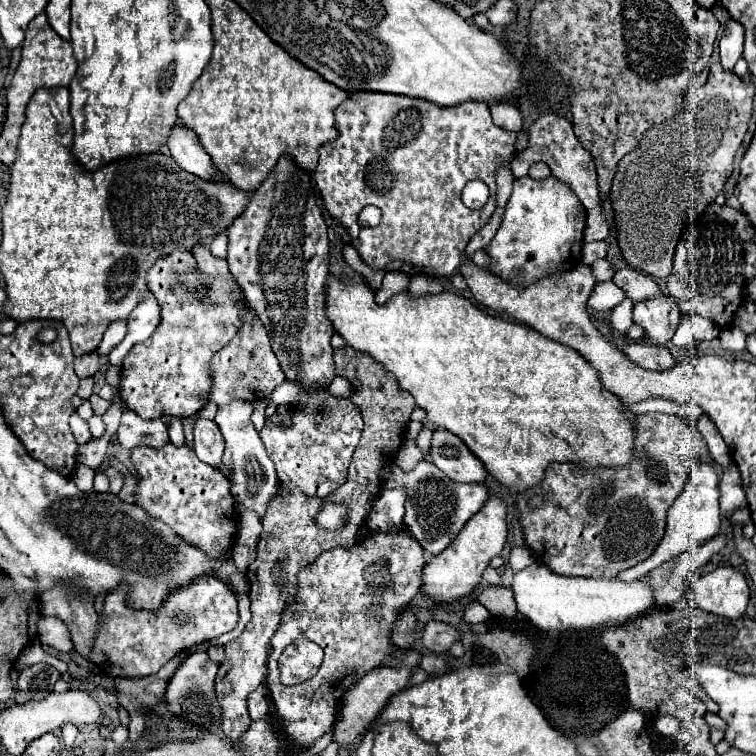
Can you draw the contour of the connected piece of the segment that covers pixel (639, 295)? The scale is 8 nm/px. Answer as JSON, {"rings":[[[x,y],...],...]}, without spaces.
{"rings":[[[631,267],[617,269],[613,283],[621,287],[627,293],[627,297],[633,301],[645,301],[645,299],[653,299],[661,295],[661,287],[649,275]]]}

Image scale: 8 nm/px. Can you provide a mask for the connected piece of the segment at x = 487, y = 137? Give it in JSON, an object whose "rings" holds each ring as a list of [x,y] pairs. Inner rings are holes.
{"rings":[[[377,91],[349,93],[349,97],[335,109],[335,129],[337,137],[319,147],[315,183],[323,195],[327,211],[349,229],[353,247],[359,251],[363,261],[379,269],[407,273],[409,277],[451,277],[451,273],[461,265],[469,239],[491,219],[497,207],[495,169],[515,153],[517,133],[497,127],[483,101],[439,107],[425,99]],[[471,179],[481,179],[491,191],[489,201],[479,211],[467,209],[461,201],[461,191]],[[365,205],[377,205],[383,211],[383,219],[377,227],[361,227],[357,223]]]}

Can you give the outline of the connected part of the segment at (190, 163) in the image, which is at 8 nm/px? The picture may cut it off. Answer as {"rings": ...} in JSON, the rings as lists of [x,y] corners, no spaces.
{"rings":[[[175,125],[169,133],[167,147],[171,151],[171,157],[181,165],[181,169],[199,175],[201,179],[215,179],[215,175],[221,175],[217,167],[213,165],[211,157],[201,147],[197,135],[189,131],[185,125]]]}

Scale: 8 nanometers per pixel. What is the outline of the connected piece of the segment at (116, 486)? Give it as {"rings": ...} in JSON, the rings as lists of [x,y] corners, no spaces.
{"rings":[[[109,465],[109,467],[105,467],[105,469],[103,469],[103,473],[109,477],[109,491],[117,495],[117,493],[119,493],[119,489],[121,489],[121,485],[123,485],[123,475],[121,475],[115,467],[111,467],[111,465]]]}

